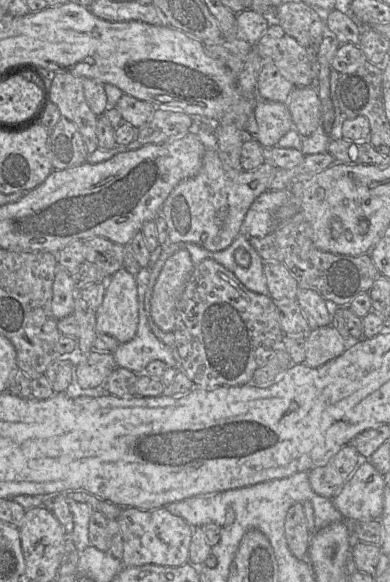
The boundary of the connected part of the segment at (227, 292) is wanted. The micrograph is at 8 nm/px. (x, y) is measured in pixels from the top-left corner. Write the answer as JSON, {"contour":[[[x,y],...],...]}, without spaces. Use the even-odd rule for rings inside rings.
{"contour":[[[205,259],[194,267],[177,306],[174,336],[181,358],[180,370],[195,387],[212,390],[249,384],[254,372],[282,347],[283,335],[279,311],[270,296],[248,290],[231,271],[213,259]]]}

